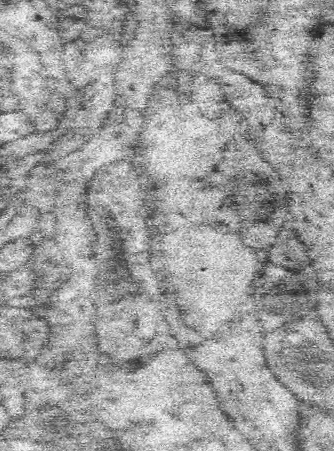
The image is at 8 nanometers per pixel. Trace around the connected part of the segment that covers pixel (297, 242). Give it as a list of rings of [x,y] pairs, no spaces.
[[[286,224],[275,237],[270,252],[270,261],[285,265],[288,269],[311,271],[307,246],[298,237],[295,229]]]

